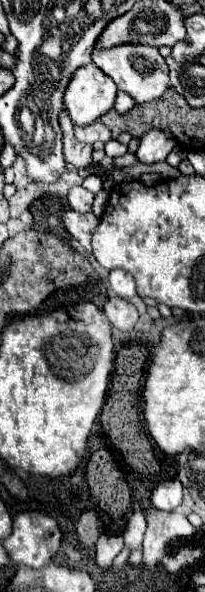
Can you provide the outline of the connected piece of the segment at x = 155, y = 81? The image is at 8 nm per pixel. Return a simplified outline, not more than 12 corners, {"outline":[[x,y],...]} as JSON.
{"outline":[[156,47],[96,49],[92,61],[136,103],[170,87]]}

